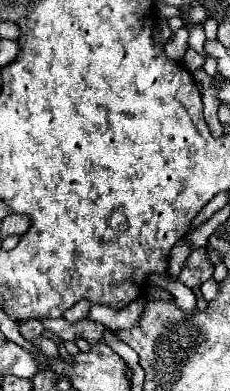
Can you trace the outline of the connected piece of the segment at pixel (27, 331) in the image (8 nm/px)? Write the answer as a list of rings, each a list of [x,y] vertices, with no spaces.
[[[35,318],[21,320],[21,322],[19,322],[19,332],[21,332],[23,338],[35,340],[35,338],[39,338],[39,334],[43,332],[43,322],[41,322],[41,320],[35,320]]]

